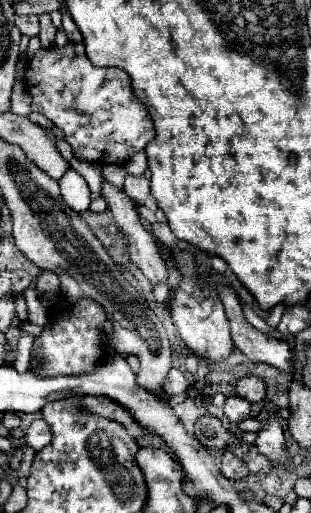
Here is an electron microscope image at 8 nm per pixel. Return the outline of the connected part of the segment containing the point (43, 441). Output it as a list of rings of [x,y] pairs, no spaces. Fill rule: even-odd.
[[[35,420],[35,422],[29,426],[27,434],[25,434],[25,442],[27,442],[35,452],[41,450],[43,446],[47,446],[47,444],[51,442],[51,430],[49,430],[49,426],[47,426],[43,420]]]

